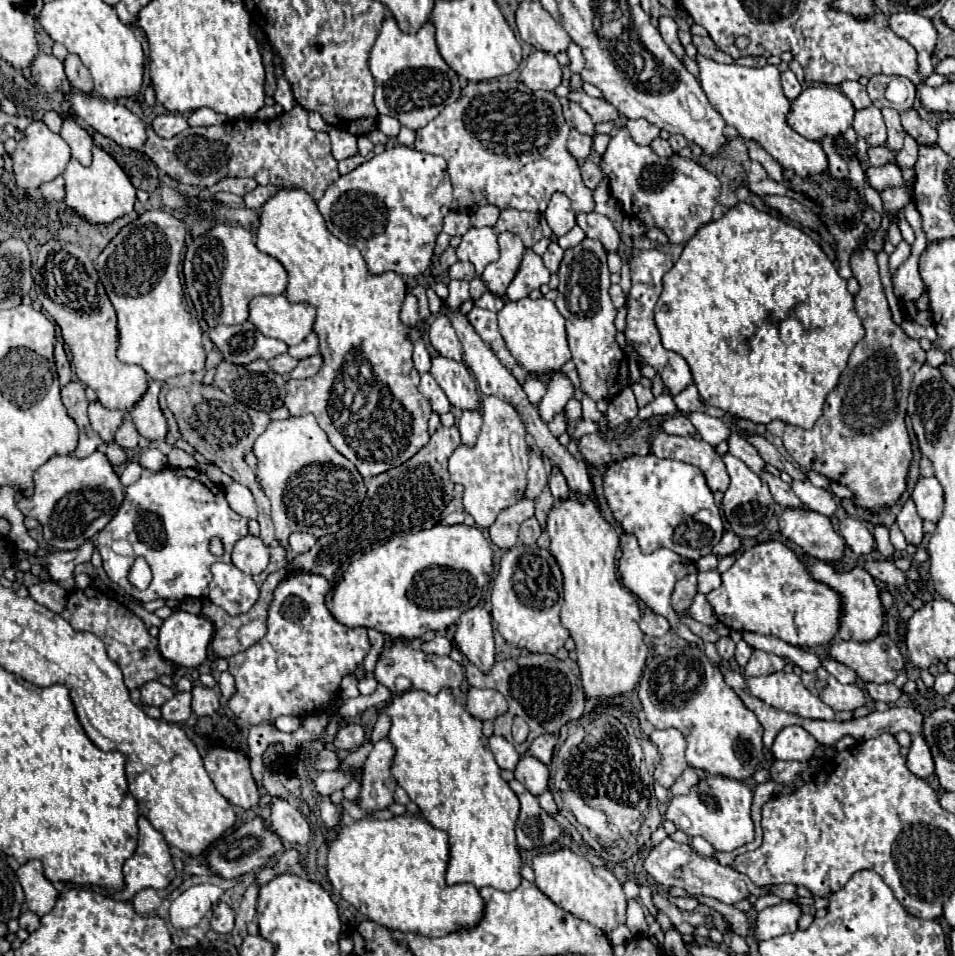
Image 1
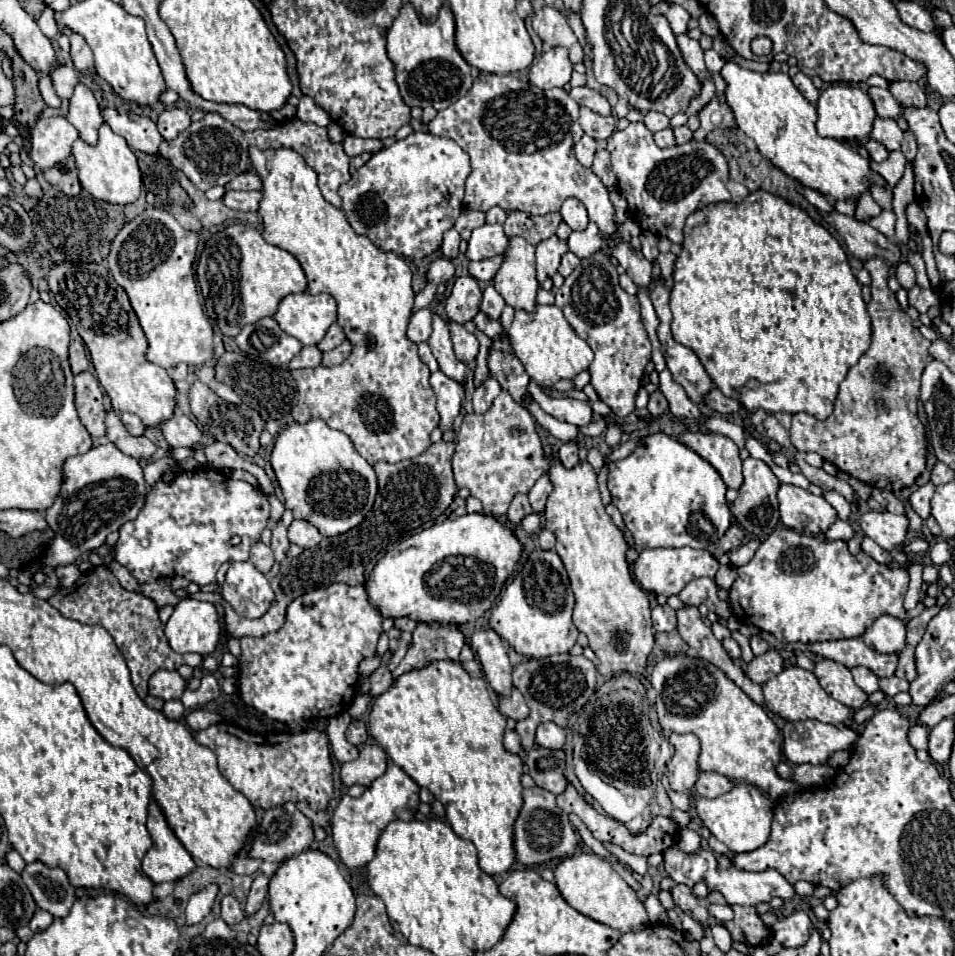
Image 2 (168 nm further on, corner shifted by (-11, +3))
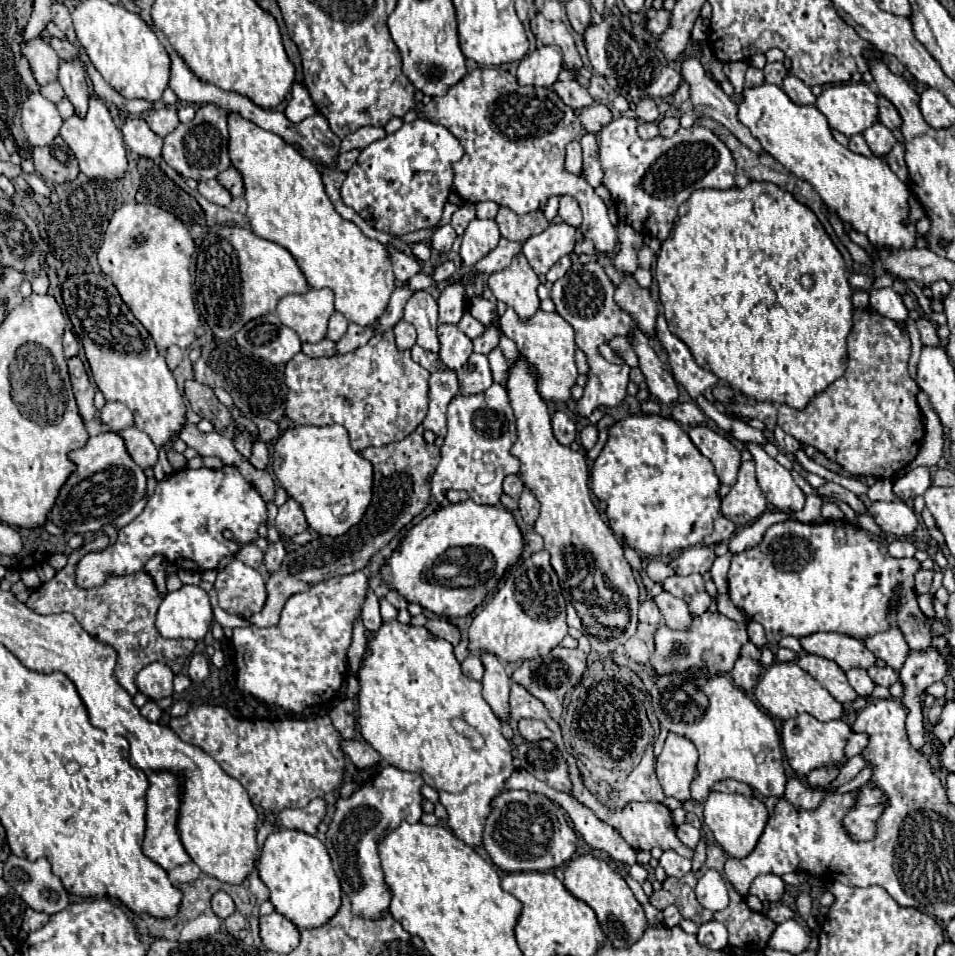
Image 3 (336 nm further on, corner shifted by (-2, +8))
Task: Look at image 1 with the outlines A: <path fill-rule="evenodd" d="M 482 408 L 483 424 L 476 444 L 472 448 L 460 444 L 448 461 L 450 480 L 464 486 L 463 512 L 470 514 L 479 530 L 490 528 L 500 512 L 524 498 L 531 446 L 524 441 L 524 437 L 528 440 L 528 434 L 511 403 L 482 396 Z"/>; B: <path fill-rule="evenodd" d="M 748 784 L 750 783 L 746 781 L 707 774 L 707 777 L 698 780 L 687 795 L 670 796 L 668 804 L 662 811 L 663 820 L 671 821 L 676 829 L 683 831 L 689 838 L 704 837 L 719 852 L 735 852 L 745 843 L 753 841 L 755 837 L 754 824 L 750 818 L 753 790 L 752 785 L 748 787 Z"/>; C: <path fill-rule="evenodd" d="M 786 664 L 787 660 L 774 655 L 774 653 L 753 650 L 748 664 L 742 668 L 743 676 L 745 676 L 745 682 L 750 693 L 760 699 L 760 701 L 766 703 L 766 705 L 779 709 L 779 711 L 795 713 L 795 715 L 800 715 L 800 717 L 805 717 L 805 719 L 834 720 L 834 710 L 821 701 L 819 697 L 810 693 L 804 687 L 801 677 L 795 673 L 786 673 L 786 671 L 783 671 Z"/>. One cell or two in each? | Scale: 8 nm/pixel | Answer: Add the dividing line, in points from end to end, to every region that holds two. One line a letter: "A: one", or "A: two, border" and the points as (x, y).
A: one
B: one
C: two, border (782, 671), (778, 670), (769, 674), (745, 677)

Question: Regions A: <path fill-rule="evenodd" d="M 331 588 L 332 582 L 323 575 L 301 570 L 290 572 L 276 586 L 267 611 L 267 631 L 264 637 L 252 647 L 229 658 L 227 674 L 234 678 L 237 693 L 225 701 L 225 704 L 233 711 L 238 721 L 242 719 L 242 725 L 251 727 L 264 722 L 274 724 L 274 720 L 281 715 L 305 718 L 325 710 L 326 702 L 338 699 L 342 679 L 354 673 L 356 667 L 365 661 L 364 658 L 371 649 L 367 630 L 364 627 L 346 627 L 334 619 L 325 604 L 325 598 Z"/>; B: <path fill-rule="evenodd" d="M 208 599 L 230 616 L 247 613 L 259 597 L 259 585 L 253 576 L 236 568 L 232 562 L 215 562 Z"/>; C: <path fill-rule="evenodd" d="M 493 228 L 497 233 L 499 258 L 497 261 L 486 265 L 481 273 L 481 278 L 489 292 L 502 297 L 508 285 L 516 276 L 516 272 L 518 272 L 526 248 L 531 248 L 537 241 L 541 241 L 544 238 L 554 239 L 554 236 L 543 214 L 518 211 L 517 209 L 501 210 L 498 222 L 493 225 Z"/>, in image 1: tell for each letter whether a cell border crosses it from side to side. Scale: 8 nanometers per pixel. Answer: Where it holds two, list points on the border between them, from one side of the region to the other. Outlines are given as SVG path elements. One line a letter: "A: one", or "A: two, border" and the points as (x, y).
A: one
B: one
C: two, border (497, 234), (511, 230), (521, 239), (526, 247)

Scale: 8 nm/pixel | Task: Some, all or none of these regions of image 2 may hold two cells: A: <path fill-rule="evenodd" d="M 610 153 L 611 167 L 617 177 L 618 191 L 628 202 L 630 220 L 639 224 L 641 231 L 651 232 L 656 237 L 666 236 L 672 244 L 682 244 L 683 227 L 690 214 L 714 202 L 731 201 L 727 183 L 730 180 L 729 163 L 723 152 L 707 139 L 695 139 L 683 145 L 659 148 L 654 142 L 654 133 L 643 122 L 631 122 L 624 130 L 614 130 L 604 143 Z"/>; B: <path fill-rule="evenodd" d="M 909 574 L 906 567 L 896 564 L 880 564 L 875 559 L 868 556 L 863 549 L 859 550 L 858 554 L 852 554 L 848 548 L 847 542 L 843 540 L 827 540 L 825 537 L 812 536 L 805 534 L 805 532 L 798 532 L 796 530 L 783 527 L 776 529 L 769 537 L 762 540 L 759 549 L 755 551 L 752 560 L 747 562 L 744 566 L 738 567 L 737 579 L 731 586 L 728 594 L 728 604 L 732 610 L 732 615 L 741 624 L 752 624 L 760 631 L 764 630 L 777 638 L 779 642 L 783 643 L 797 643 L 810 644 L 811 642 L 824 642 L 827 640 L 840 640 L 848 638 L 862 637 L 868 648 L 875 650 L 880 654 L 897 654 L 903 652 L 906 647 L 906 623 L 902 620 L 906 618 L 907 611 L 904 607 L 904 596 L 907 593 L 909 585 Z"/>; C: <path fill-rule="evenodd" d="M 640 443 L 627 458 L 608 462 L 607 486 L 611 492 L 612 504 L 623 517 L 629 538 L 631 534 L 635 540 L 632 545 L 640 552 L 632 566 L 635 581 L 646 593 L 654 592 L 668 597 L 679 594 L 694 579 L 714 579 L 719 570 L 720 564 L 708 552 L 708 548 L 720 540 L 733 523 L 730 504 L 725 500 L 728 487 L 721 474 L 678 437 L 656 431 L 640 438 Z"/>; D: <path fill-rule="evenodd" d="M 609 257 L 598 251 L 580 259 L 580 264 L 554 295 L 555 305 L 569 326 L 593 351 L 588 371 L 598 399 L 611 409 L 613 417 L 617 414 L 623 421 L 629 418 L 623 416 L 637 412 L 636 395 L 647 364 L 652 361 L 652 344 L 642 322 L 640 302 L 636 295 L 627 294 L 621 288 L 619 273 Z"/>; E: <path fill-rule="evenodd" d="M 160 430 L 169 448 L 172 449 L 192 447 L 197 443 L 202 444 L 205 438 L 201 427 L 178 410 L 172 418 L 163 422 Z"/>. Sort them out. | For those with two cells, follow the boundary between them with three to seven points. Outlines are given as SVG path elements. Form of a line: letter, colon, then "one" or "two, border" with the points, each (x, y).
A: one
B: two, border (901, 620), (892, 615), (883, 614), (862, 636)
C: two, border (707, 549), (682, 546), (642, 548), (639, 550)
D: one
E: one

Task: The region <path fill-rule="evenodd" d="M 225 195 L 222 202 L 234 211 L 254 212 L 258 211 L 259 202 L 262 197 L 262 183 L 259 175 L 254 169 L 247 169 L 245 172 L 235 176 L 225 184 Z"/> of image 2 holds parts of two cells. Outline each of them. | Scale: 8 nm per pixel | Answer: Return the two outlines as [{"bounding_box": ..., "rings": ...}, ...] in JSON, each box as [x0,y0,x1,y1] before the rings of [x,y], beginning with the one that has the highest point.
[{"bounding_box":[224,168,262,191],"rings":[[[250,168],[227,182],[224,188],[235,191],[261,191],[262,183],[259,175],[256,174],[254,169]]]},{"bounding_box":[222,190,262,212],"rings":[[[226,190],[222,202],[234,211],[254,212],[258,211],[262,192],[260,191],[235,191]]]}]

